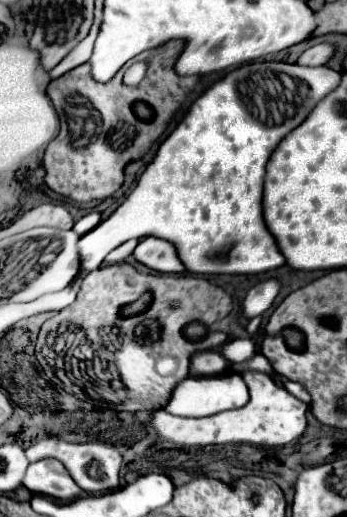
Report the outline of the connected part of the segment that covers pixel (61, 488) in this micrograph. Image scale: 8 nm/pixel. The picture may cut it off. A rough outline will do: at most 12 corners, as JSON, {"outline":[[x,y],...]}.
{"outline":[[57,459],[31,463],[23,485],[31,493],[71,501],[77,483]]}

